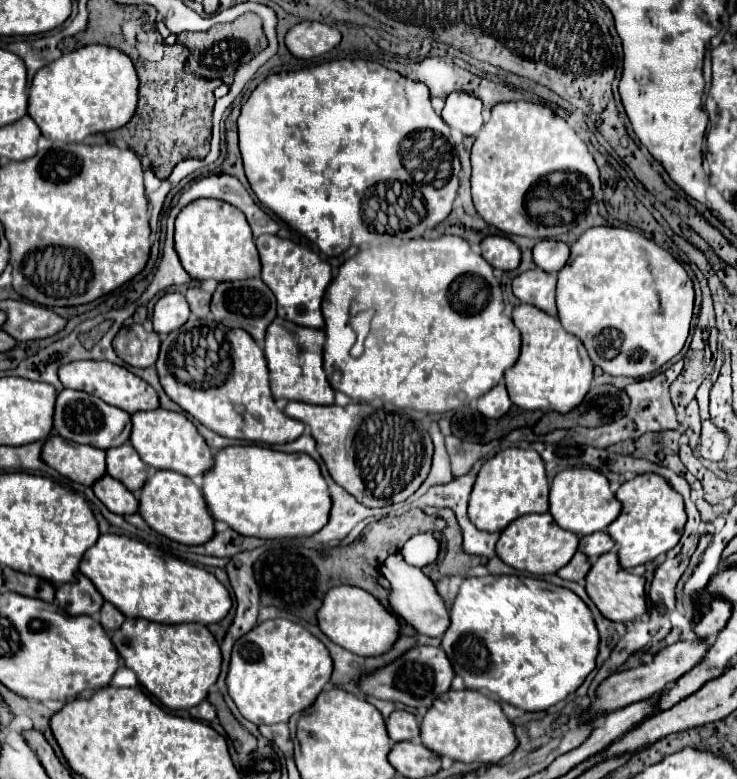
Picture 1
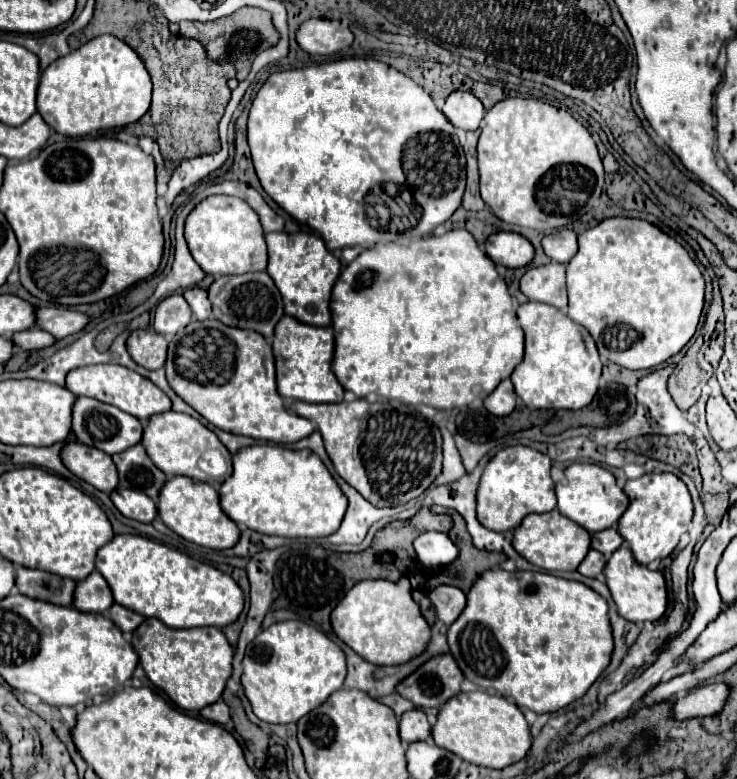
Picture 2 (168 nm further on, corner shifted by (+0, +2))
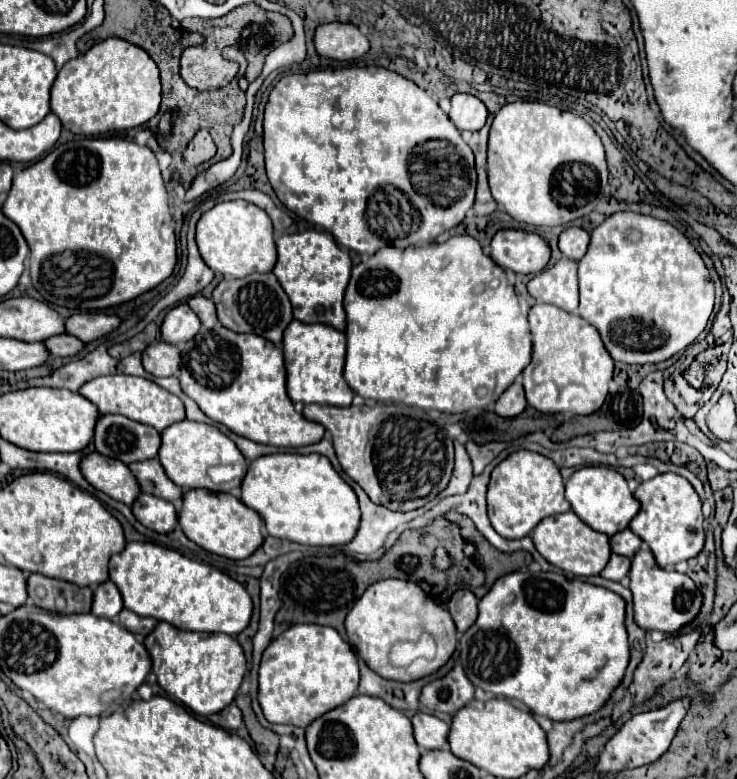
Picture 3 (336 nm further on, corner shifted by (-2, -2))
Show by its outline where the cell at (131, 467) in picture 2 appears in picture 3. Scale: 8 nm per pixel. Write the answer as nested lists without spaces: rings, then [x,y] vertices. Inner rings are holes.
[[[148,458],[142,462],[132,462],[128,464],[130,472],[136,476],[140,492],[158,496],[162,500],[172,502],[174,506],[180,506],[182,502],[182,488],[176,486],[160,466],[158,458]]]

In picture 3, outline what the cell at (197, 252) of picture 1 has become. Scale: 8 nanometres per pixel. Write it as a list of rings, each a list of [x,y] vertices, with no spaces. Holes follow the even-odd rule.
[[[246,200],[220,202],[204,212],[196,224],[196,244],[206,266],[230,278],[246,278],[252,272],[272,272],[276,264],[272,222],[264,210]]]

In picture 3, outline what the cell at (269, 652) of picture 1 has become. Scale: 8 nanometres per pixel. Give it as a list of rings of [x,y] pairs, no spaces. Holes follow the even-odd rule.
[[[294,624],[274,638],[262,654],[258,702],[268,722],[306,728],[318,716],[352,698],[358,688],[358,678],[358,656],[334,628]]]

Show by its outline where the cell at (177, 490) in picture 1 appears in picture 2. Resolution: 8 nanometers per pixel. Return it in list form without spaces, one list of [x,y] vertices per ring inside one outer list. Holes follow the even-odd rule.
[[[174,476],[168,478],[168,482],[164,484],[160,498],[158,498],[158,514],[164,520],[164,524],[174,530],[178,536],[212,548],[212,550],[226,550],[238,544],[240,540],[240,528],[236,522],[232,522],[222,506],[220,506],[220,494],[216,488],[212,488],[206,482],[198,482],[186,476]]]

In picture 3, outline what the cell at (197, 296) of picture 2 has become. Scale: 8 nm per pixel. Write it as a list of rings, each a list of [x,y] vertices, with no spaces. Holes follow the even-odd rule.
[[[192,296],[186,300],[186,304],[194,310],[194,314],[200,318],[200,322],[206,326],[206,328],[214,328],[218,324],[218,318],[216,318],[216,308],[214,308],[214,302],[210,298],[204,298],[204,296]]]

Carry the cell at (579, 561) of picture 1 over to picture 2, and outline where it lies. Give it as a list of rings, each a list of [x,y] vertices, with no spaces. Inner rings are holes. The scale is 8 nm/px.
[[[590,550],[588,556],[584,558],[584,562],[578,566],[578,572],[584,574],[584,576],[600,576],[604,572],[604,566],[606,566],[606,558],[604,554],[596,552],[596,550]]]

